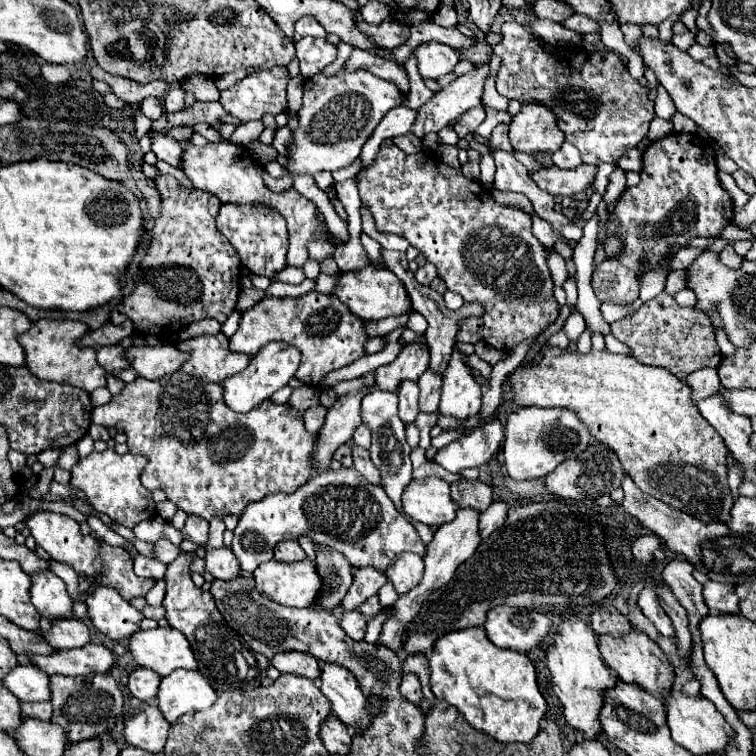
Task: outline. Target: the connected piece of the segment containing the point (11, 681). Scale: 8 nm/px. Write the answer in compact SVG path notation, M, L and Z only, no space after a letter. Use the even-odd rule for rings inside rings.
M27 664L27 666L15 666L7 676L3 678L3 686L21 702L39 702L49 700L49 676Z

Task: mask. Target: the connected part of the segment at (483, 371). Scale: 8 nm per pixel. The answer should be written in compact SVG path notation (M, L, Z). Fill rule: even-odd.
M470 354L467 355L466 362L472 370L481 374L485 380L490 380L491 366L484 360L479 358L476 354Z

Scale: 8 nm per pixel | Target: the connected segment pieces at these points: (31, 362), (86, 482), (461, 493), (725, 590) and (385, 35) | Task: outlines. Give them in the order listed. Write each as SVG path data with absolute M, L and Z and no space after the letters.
M41 318L31 324L31 328L21 334L17 340L25 350L25 366L37 376L39 380L63 382L75 388L83 388L85 392L93 392L95 388L105 386L105 370L95 360L93 348L77 346L77 340L87 332L83 322L75 320L49 320Z
M107 448L105 452L91 452L87 458L81 458L71 468L71 486L85 492L87 502L93 506L95 512L107 514L117 524L133 528L135 524L143 520L155 518L155 502L151 498L151 492L143 488L139 482L139 474L145 468L147 460L135 454L123 454L119 456L115 450Z
M459 480L451 484L451 498L459 508L471 508L479 514L493 502L491 488L479 480Z
M707 582L703 586L703 598L711 614L739 614L739 600L731 584Z
M355 12L355 24L357 24L357 28L359 28L361 34L365 34L371 42L375 42L381 48L389 48L391 50L395 46L401 46L409 38L409 26L407 24L401 24L393 16L385 18L377 26L373 26L373 24L367 24L361 18L359 12Z

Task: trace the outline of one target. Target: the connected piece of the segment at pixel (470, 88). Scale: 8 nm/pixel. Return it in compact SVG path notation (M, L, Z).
M485 64L481 68L475 68L475 72L469 72L467 76L453 80L449 86L433 94L431 100L427 100L417 110L417 118L411 126L411 132L417 138L423 138L429 132L439 132L451 120L457 120L467 110L479 106L487 72L489 66Z

